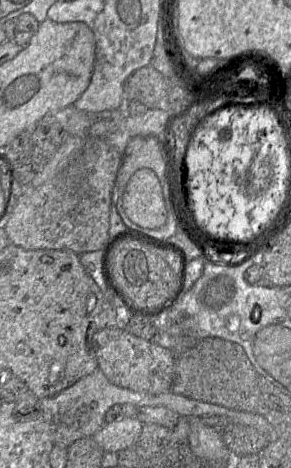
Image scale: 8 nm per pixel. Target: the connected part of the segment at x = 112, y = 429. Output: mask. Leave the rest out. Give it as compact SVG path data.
M123 418L104 425L92 436L105 452L133 447L143 429L137 418Z

